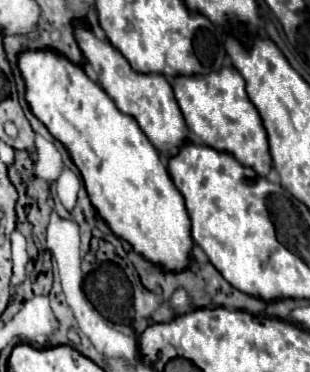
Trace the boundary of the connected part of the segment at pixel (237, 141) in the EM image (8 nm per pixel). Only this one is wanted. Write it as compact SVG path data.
M222 68L220 72L196 76L174 76L172 88L188 128L192 130L192 134L198 136L202 144L232 152L232 156L236 156L240 164L252 168L258 176L268 174L272 160L268 152L266 130L254 104L248 100L244 78L238 74L236 68Z

